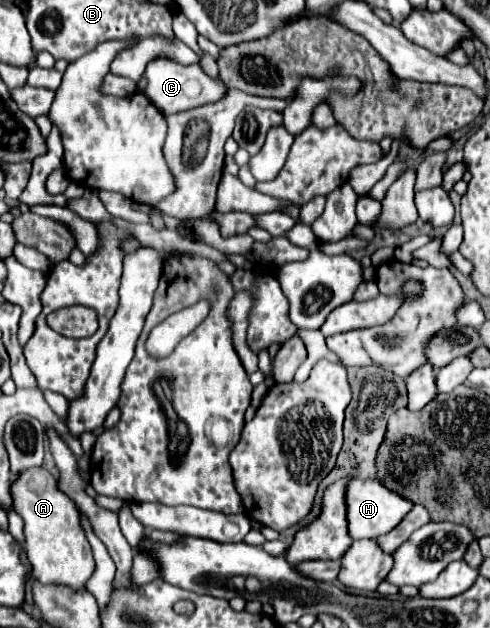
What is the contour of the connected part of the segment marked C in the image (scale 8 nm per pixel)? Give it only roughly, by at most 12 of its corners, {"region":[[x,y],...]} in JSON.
{"region":[[147,64],[147,98],[163,112],[219,102],[227,86],[199,64]]}

